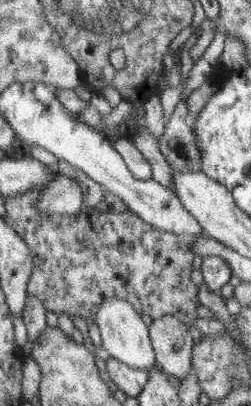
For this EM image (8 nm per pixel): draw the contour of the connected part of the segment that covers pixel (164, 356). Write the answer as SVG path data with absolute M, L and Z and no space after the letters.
M168 318L154 320L149 333L157 356L156 363L180 386L181 381L190 374L195 334L180 321Z

